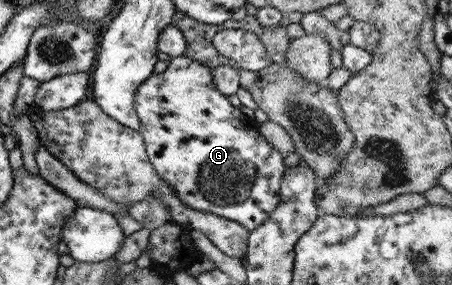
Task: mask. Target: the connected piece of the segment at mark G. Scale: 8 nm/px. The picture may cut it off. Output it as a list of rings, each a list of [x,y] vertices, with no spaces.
[[[178,56],[171,58],[168,65],[161,73],[152,72],[134,92],[134,109],[139,119],[139,127],[137,132],[143,139],[145,152],[148,155],[148,162],[154,168],[158,177],[161,177],[169,189],[175,193],[175,196],[187,207],[195,209],[196,211],[203,211],[204,213],[211,213],[212,215],[219,215],[224,219],[235,221],[246,228],[248,233],[255,227],[258,227],[263,221],[268,219],[272,210],[276,207],[279,198],[279,183],[284,173],[285,166],[283,165],[282,154],[274,149],[265,137],[261,137],[257,124],[253,120],[243,115],[238,108],[235,108],[229,101],[227,96],[215,88],[211,78],[211,69],[202,62],[196,61],[189,57]]]

